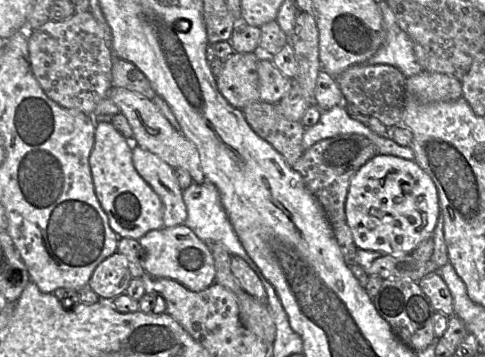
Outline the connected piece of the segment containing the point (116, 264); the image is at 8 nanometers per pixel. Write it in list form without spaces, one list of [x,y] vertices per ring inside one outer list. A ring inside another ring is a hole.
[[[115,252],[95,268],[88,286],[99,298],[113,299],[124,294],[132,278],[126,258]]]

